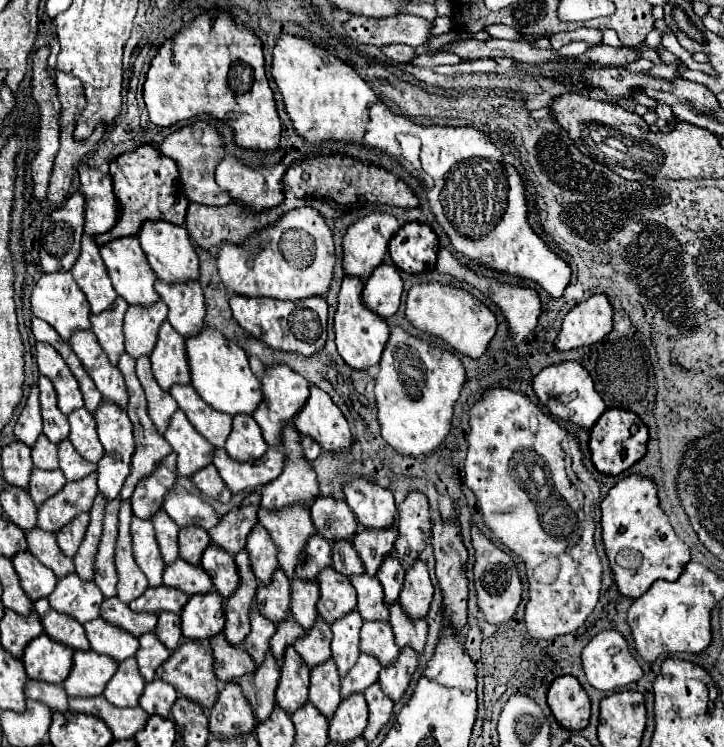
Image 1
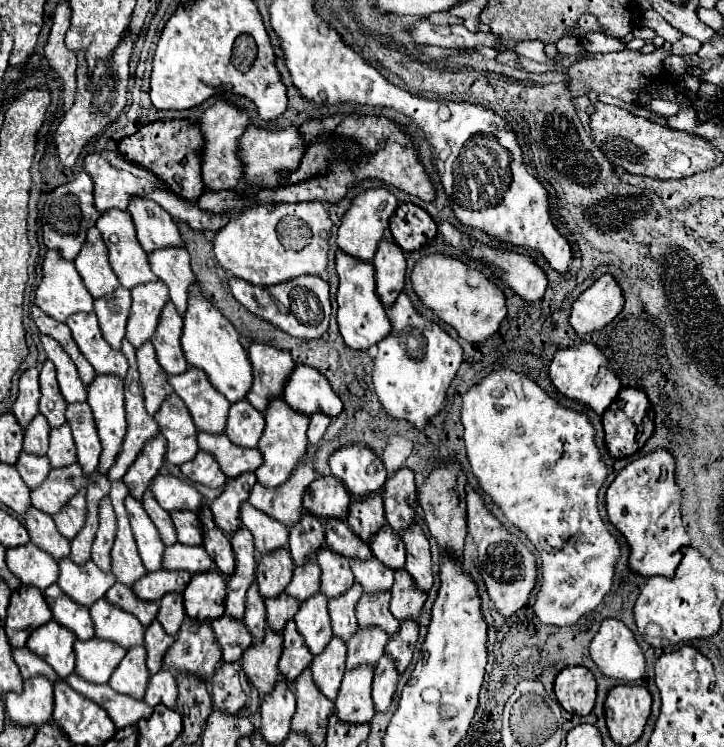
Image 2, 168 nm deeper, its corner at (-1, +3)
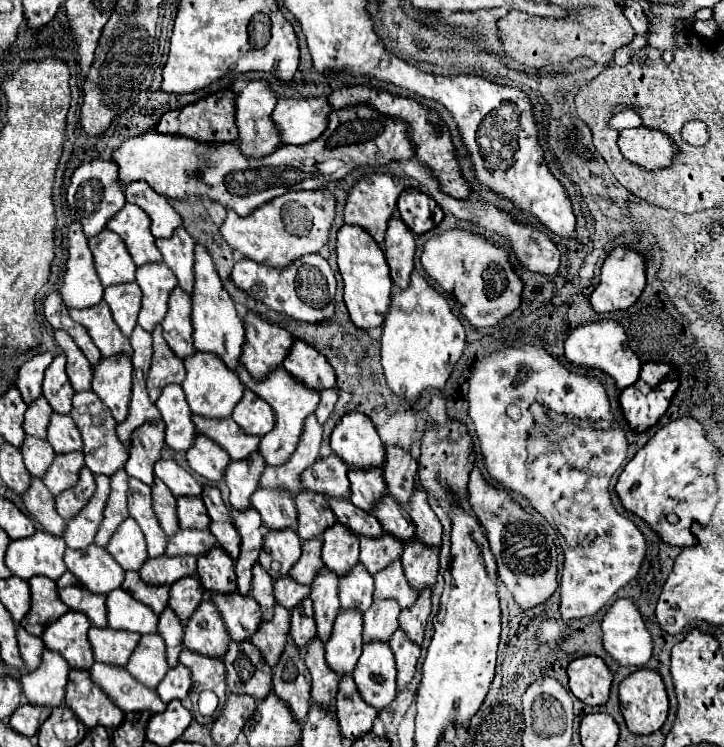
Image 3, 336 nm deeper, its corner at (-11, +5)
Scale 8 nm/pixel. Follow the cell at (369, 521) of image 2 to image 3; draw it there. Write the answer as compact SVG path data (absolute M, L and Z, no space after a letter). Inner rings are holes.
M350 471L348 477L352 485L350 501L366 513L372 513L374 505L388 495L382 471Z

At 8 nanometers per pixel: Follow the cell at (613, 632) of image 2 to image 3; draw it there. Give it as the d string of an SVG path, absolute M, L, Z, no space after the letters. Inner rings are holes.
M618 599L602 619L604 649L622 667L644 667L652 657L652 639L638 607L630 599Z

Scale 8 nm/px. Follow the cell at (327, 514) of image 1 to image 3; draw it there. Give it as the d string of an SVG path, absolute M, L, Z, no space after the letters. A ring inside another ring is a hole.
M336 457L318 459L308 471L304 471L302 487L306 491L322 493L330 499L348 499L350 497L350 481L348 481L348 465Z

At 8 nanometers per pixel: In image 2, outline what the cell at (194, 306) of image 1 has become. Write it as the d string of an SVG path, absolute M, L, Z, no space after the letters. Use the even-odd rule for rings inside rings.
M166 247L148 255L150 267L158 279L162 279L170 289L170 299L178 313L186 311L190 281L196 281L190 269L190 257L184 247Z

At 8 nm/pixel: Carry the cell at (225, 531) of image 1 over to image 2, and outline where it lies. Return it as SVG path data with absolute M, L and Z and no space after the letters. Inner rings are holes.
M242 473L238 477L226 479L228 483L224 485L222 495L218 495L210 509L214 513L214 521L216 525L224 531L224 533L234 533L238 529L238 525L242 525L240 521L240 505L248 499L250 495L250 487L256 483L256 475L254 473Z

